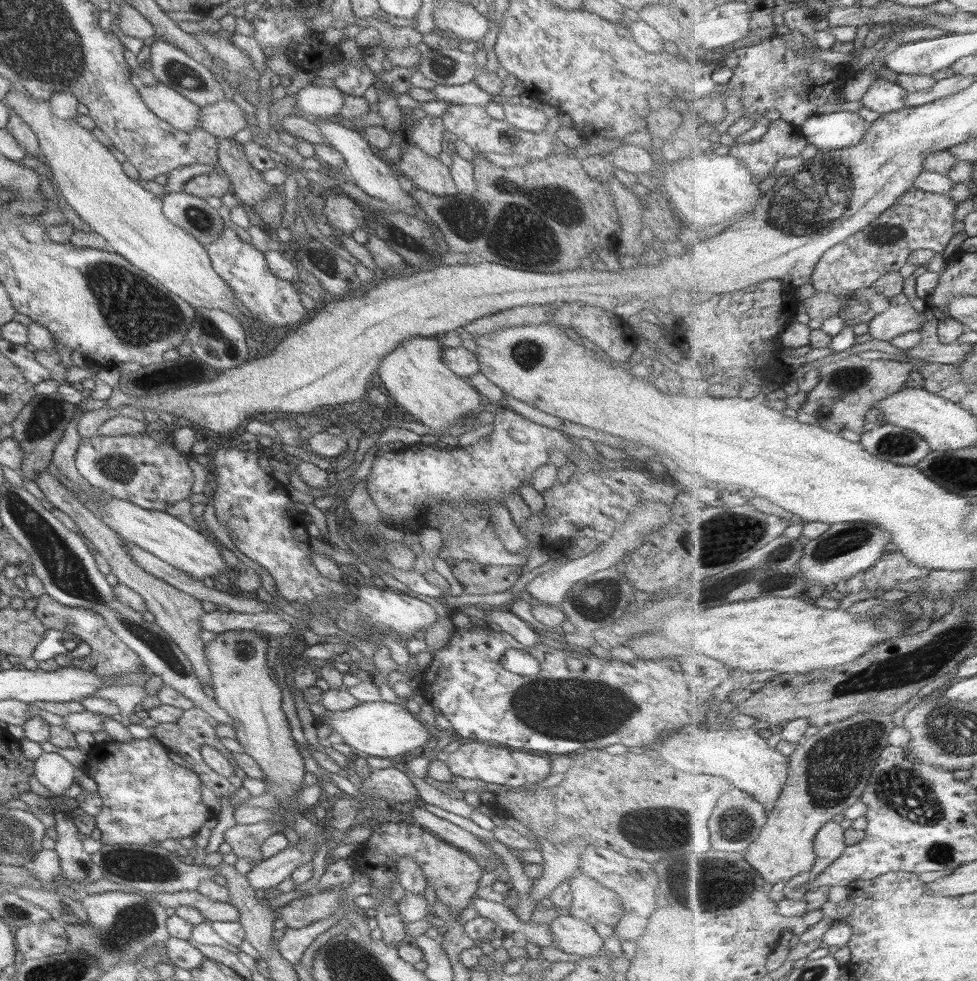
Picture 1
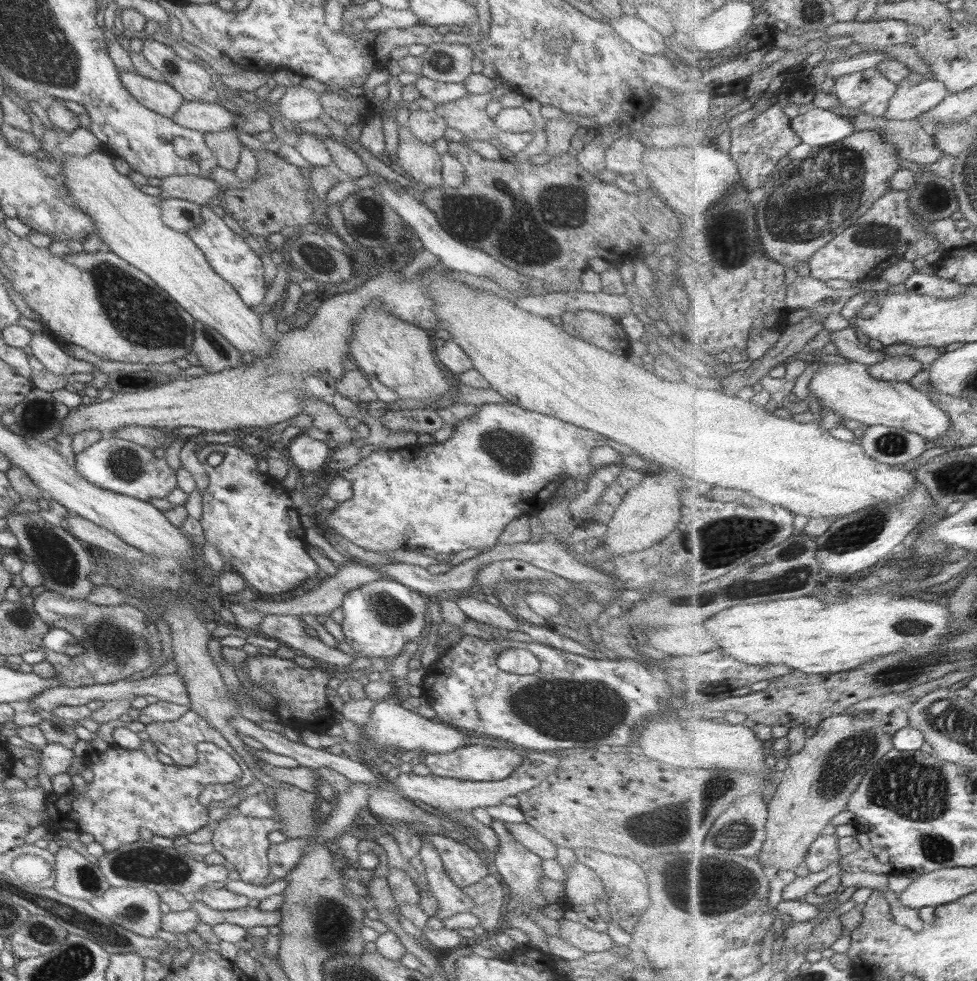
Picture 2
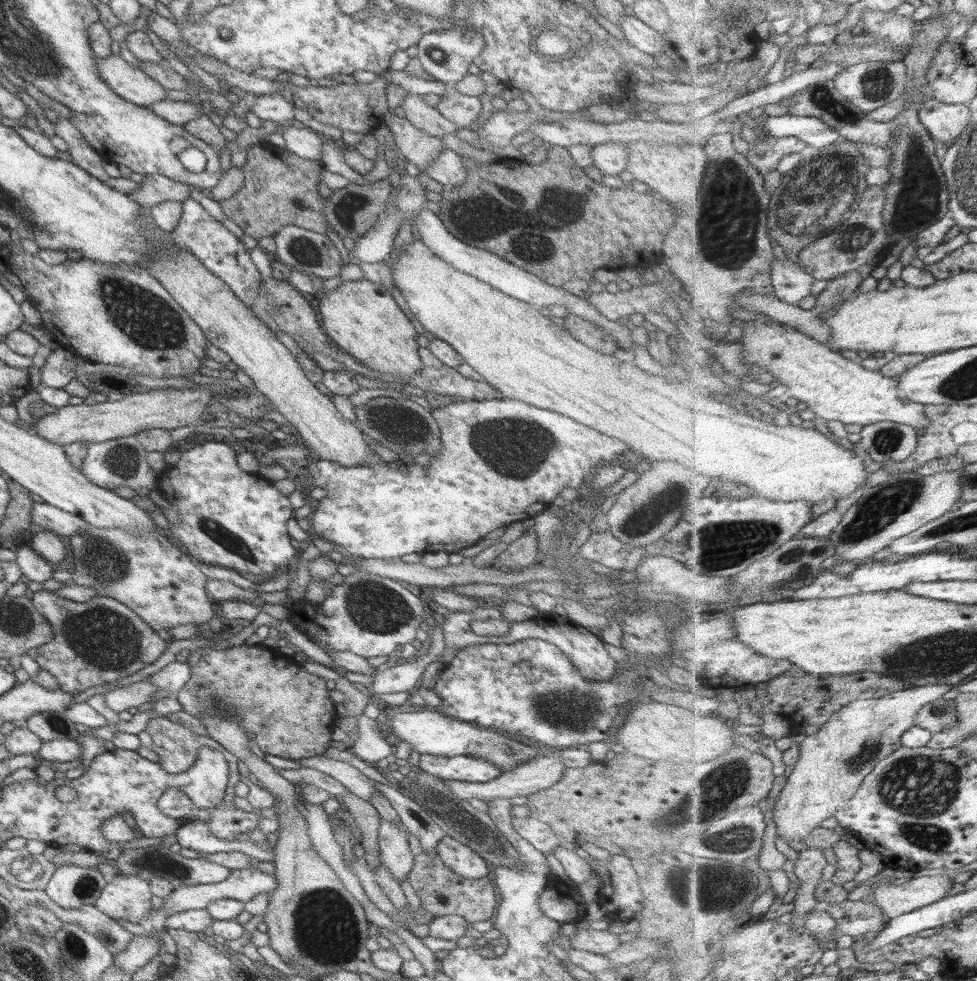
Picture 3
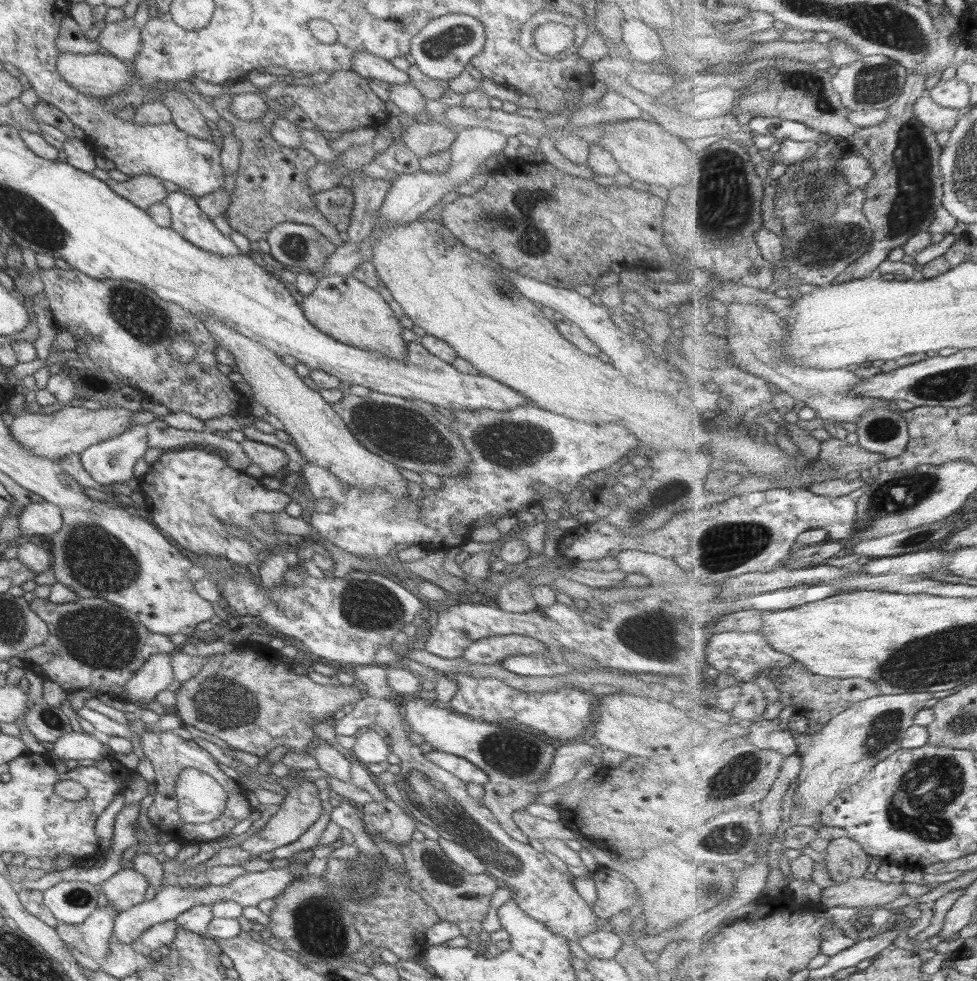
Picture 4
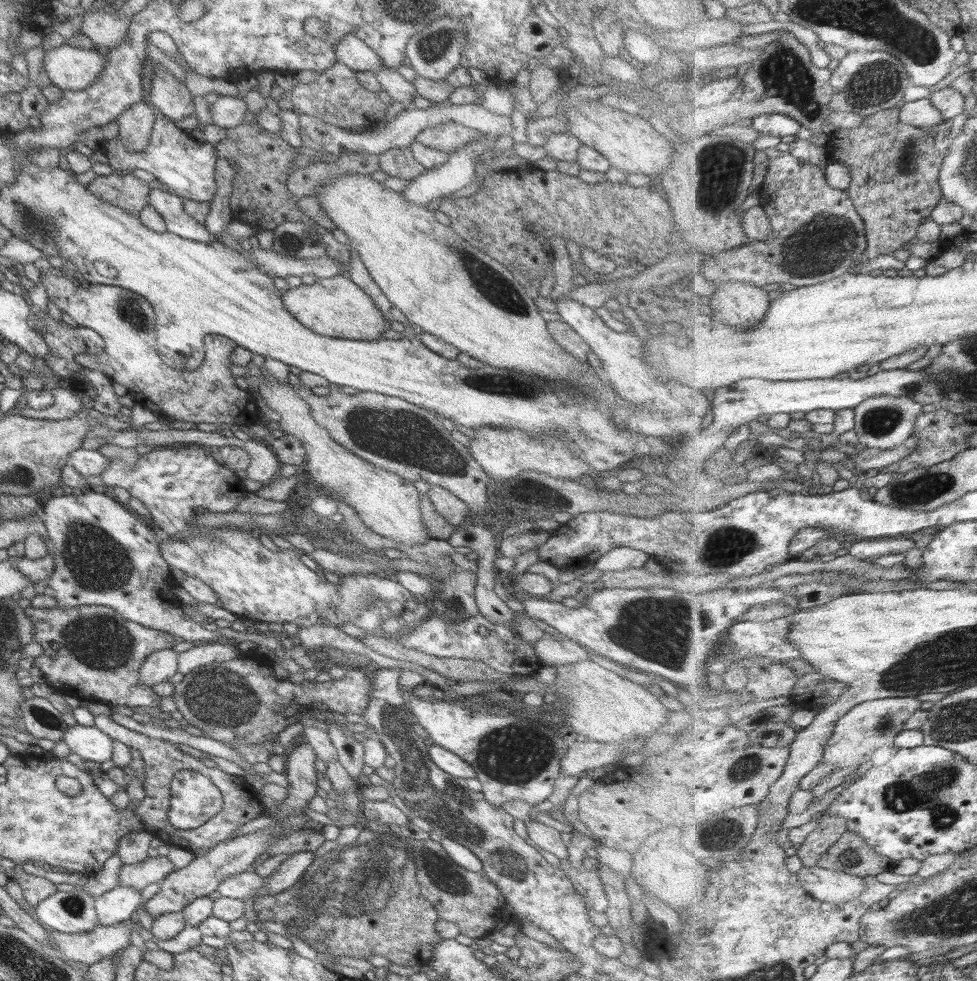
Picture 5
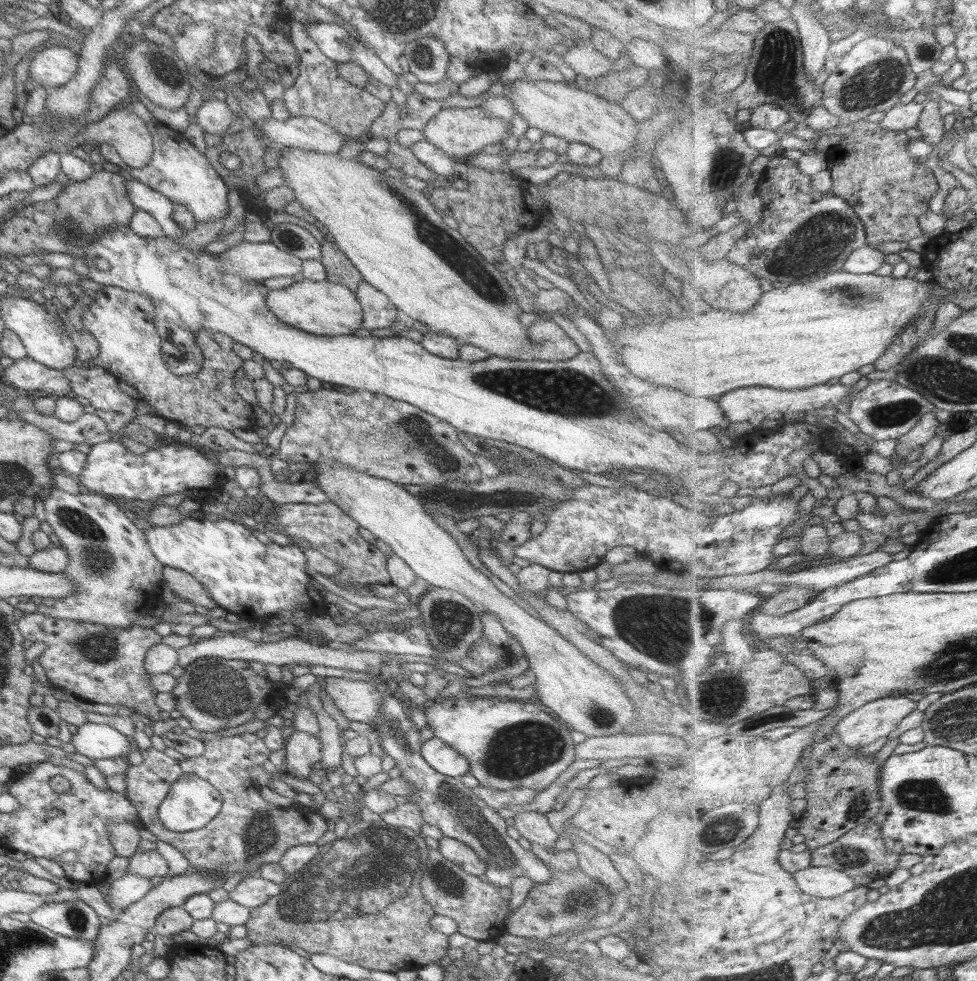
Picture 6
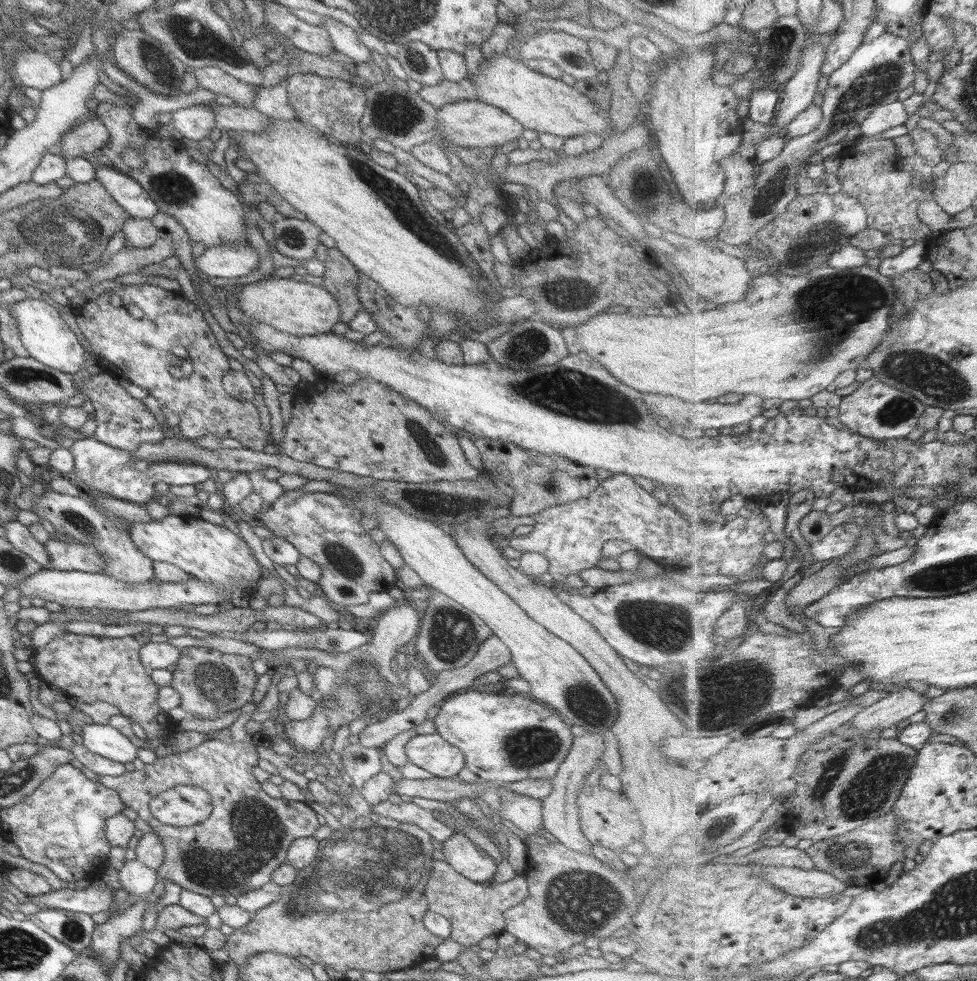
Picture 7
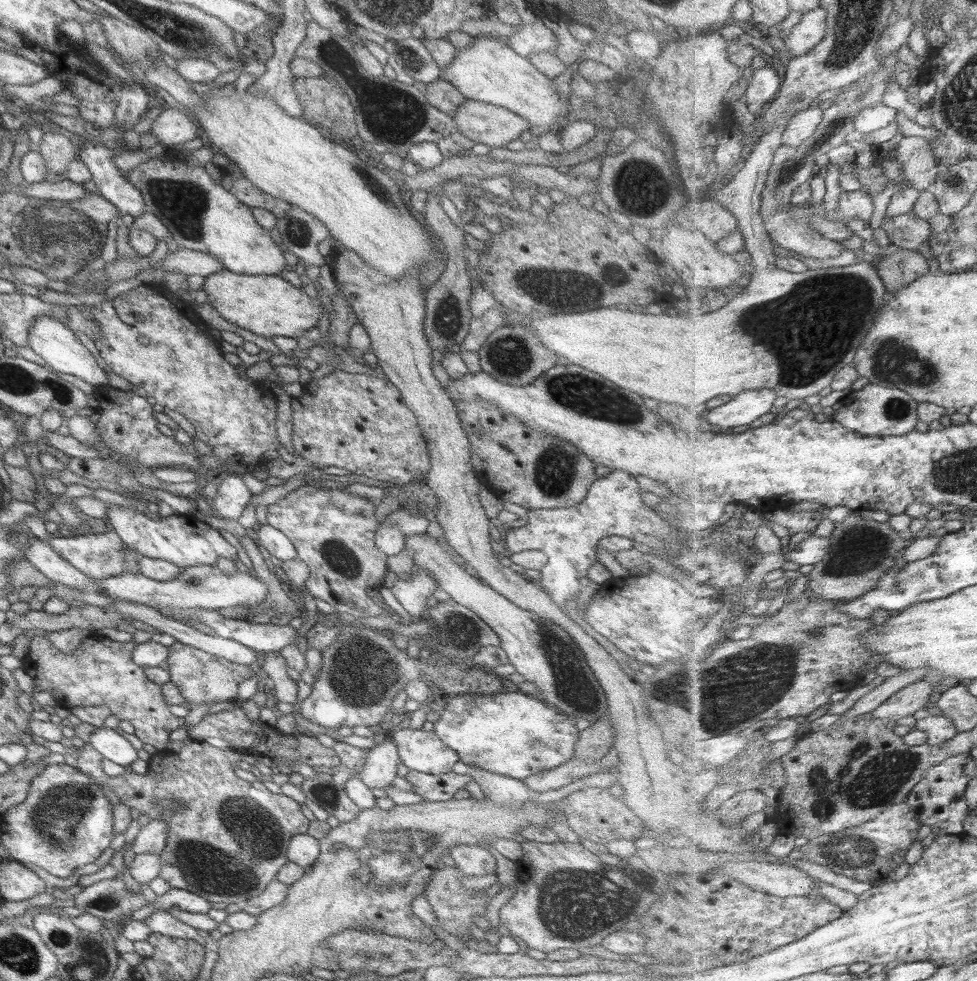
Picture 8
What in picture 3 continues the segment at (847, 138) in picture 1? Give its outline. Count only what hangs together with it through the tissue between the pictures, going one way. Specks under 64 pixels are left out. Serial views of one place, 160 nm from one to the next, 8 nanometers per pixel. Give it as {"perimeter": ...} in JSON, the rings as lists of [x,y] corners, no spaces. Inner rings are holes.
{"perimeter":[[[781,115],[767,117],[765,130],[772,135],[783,137],[797,137],[807,145],[818,147],[820,150],[825,146],[843,140],[842,134],[829,126],[822,118],[811,115],[795,116]]]}

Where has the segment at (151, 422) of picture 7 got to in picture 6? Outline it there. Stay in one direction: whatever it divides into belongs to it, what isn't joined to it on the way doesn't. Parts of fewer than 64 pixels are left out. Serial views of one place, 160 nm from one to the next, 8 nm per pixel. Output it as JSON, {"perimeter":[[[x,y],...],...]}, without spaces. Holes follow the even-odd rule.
{"perimeter":[[[77,364],[62,368],[60,373],[68,380],[70,387],[70,396],[79,396],[89,402],[93,407],[93,415],[101,418],[107,426],[107,432],[111,434],[112,439],[118,439],[123,435],[123,428],[127,426],[136,417],[135,400],[127,396],[118,388],[119,381],[112,373],[102,372],[95,367],[83,369]]]}

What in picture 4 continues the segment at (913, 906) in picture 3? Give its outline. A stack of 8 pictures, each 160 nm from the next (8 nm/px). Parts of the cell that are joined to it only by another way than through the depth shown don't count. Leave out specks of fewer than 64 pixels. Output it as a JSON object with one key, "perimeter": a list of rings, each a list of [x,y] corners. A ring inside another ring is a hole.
{"perimeter":[[[864,877],[847,883],[834,882],[821,890],[820,905],[829,908],[882,908],[884,904],[895,902],[902,894],[906,894],[903,884],[885,884],[881,880],[867,880]]]}

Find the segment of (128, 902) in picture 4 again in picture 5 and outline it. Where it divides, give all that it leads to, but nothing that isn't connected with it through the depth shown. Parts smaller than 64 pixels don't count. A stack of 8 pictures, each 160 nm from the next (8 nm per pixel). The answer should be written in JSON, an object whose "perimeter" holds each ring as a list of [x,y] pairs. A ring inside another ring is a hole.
{"perimeter":[[[148,857],[137,864],[121,865],[117,885],[129,887],[140,893],[149,884],[159,884],[172,871],[173,866],[167,857]]]}

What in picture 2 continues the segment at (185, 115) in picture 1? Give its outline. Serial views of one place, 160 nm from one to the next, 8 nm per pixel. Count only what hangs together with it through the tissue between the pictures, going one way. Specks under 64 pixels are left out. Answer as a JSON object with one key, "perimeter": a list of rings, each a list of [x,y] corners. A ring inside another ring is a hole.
{"perimeter":[[[118,70],[125,90],[144,107],[165,118],[172,118],[184,98],[168,84],[137,75],[136,72]]]}

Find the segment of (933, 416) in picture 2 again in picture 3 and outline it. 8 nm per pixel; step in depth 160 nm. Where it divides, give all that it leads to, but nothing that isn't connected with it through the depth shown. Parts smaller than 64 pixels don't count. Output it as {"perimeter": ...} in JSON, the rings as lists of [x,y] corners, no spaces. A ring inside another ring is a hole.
{"perimeter":[[[770,319],[767,323],[750,320],[737,324],[741,328],[743,326],[743,337],[740,341],[743,349],[740,356],[743,356],[748,363],[757,365],[759,368],[767,370],[767,373],[772,374],[773,377],[777,377],[778,384],[787,386],[789,394],[805,403],[815,416],[818,415],[826,421],[838,421],[845,425],[860,425],[862,428],[890,421],[911,426],[918,432],[931,425],[929,416],[925,414],[926,406],[919,402],[906,400],[898,390],[897,379],[889,378],[887,375],[881,374],[881,371],[869,370],[862,365],[860,360],[849,360],[829,348],[827,344],[781,322]]]}

